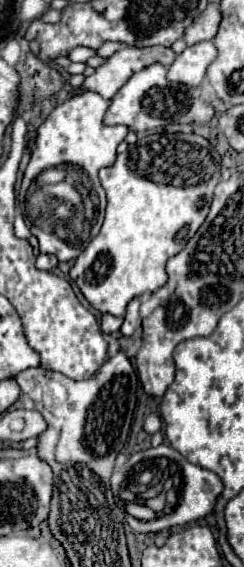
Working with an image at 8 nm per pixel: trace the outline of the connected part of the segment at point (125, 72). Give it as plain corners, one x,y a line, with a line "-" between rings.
126,46
126,48
118,50
114,56
110,56
108,62
104,66
100,66
92,76
88,76
76,92
94,90
102,98
110,100
128,82
128,78
132,74
136,74
142,68
156,64
156,62
170,66
174,62
174,58
176,58
174,50
166,48
166,46
158,46
158,48
130,48
130,46

